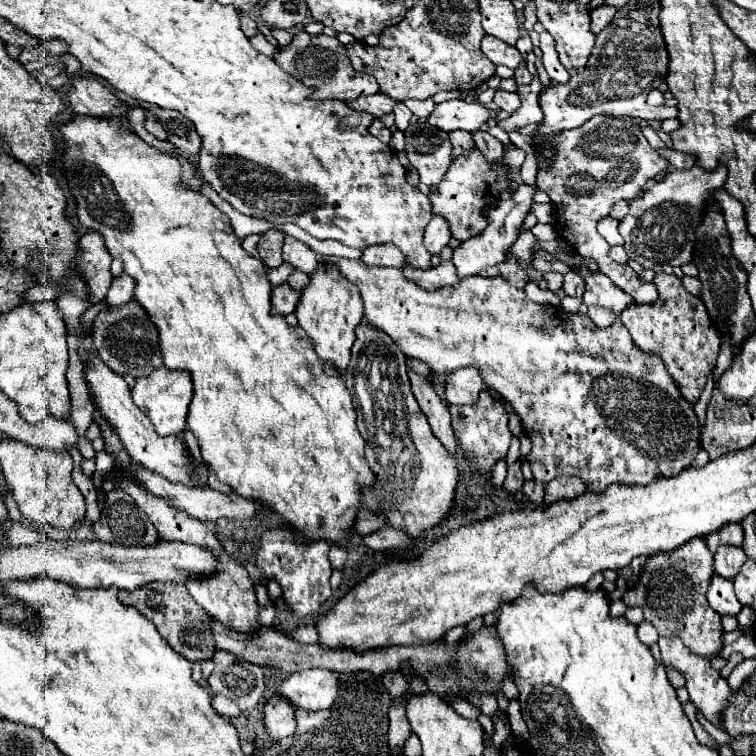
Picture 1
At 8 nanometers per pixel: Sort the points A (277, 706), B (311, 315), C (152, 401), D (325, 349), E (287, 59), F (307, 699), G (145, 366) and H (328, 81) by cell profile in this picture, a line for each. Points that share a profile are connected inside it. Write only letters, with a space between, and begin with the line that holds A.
A
B D
C
E H
F
G

